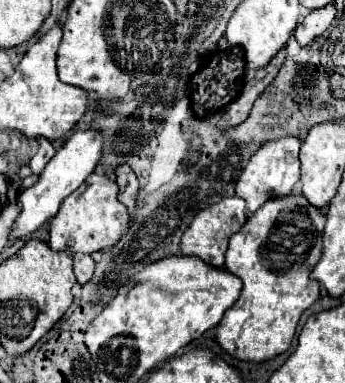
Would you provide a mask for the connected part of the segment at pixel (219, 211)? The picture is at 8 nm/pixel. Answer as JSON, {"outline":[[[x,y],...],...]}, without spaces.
{"outline":[[[228,197],[218,201],[216,205],[210,205],[208,209],[202,209],[200,213],[196,213],[196,217],[192,219],[190,227],[186,229],[186,233],[182,235],[182,243],[180,243],[180,251],[184,255],[196,255],[200,259],[204,259],[208,265],[214,267],[224,267],[224,253],[228,247],[228,239],[240,231],[240,227],[246,223],[248,213],[246,213],[246,205],[240,197]]]}

